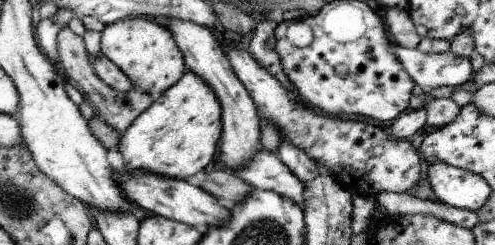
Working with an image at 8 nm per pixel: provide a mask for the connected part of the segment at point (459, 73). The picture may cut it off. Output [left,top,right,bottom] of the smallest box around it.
[394,45,473,93]

